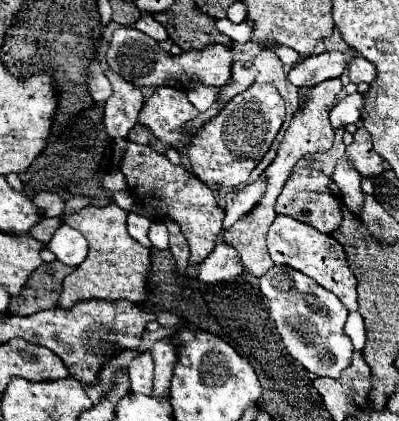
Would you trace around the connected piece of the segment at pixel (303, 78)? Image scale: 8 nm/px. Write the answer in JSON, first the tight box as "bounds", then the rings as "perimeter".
{"bounds":[289,50,353,88],"perimeter":[[[351,50],[347,54],[341,52],[323,52],[317,56],[313,54],[293,66],[293,70],[289,72],[289,82],[301,88],[313,87],[329,78],[339,78],[351,56],[353,56]]]}

